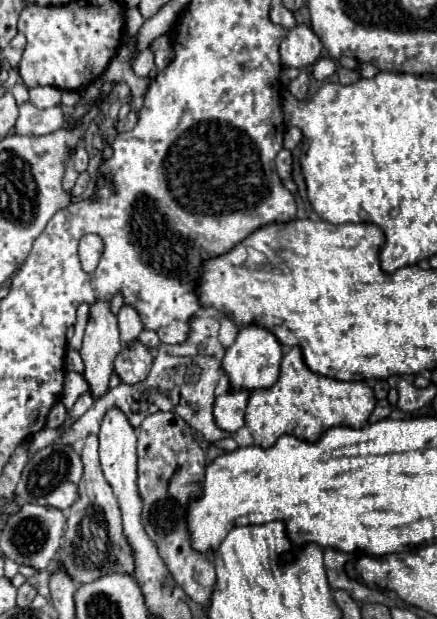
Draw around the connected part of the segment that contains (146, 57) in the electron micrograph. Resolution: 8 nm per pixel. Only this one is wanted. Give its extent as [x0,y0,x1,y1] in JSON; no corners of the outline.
[134,49,154,77]

